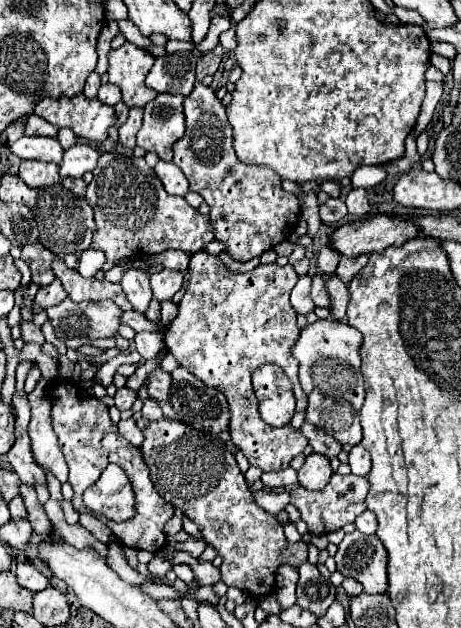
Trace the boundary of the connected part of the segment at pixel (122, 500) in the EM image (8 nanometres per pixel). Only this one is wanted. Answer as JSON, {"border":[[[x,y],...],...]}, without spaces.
{"border":[[[110,463],[94,485],[84,491],[84,505],[90,511],[102,513],[112,521],[126,521],[135,515],[135,499],[124,471]]]}

